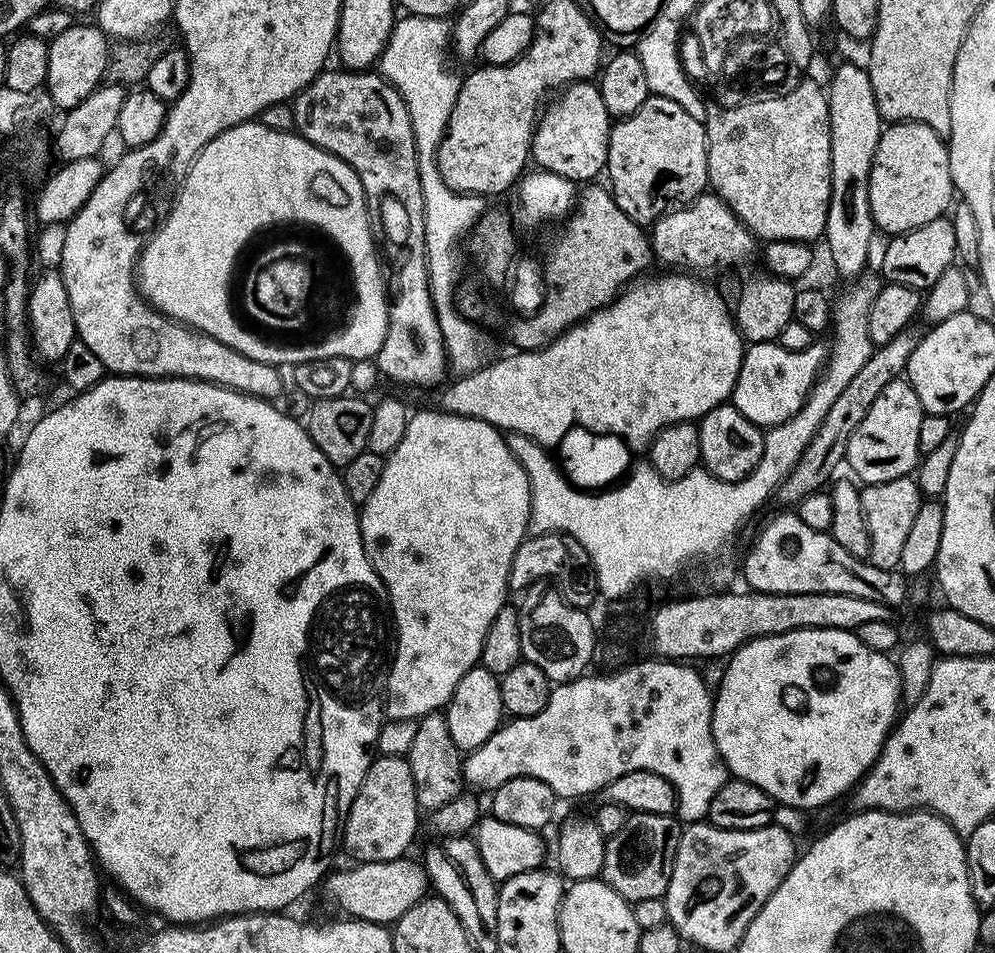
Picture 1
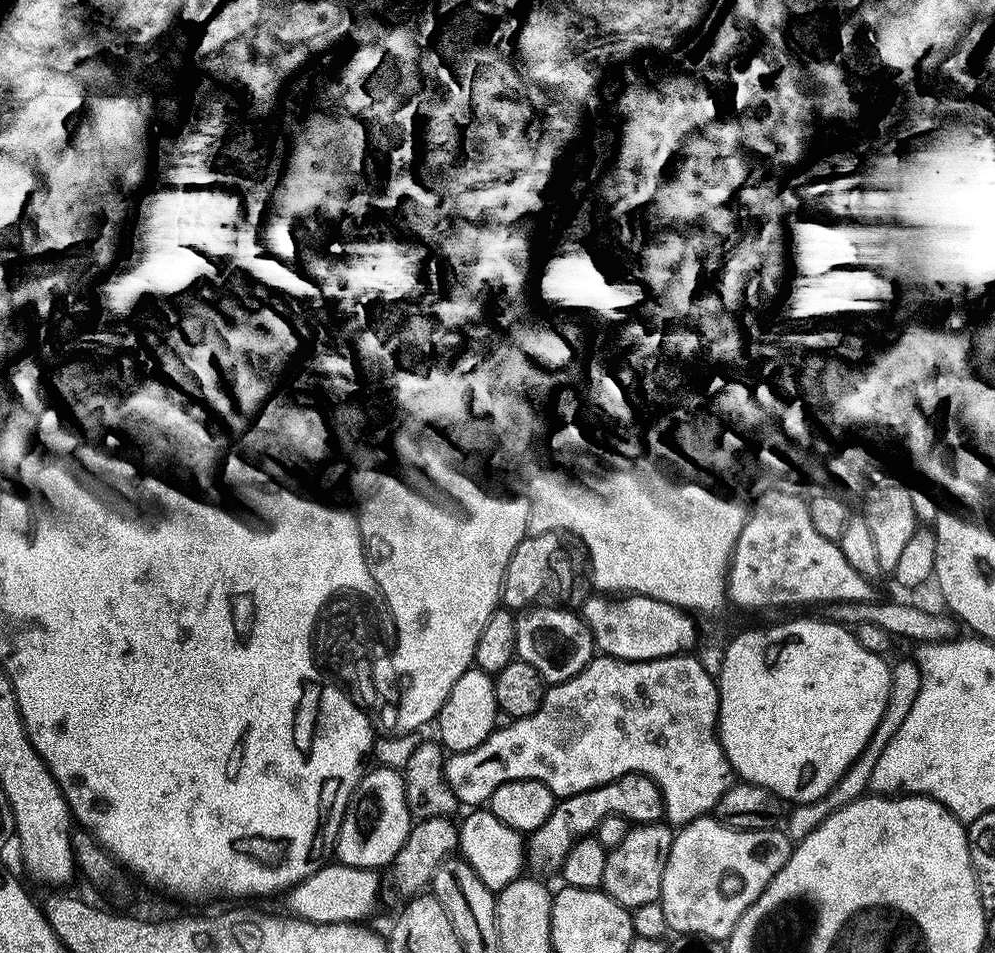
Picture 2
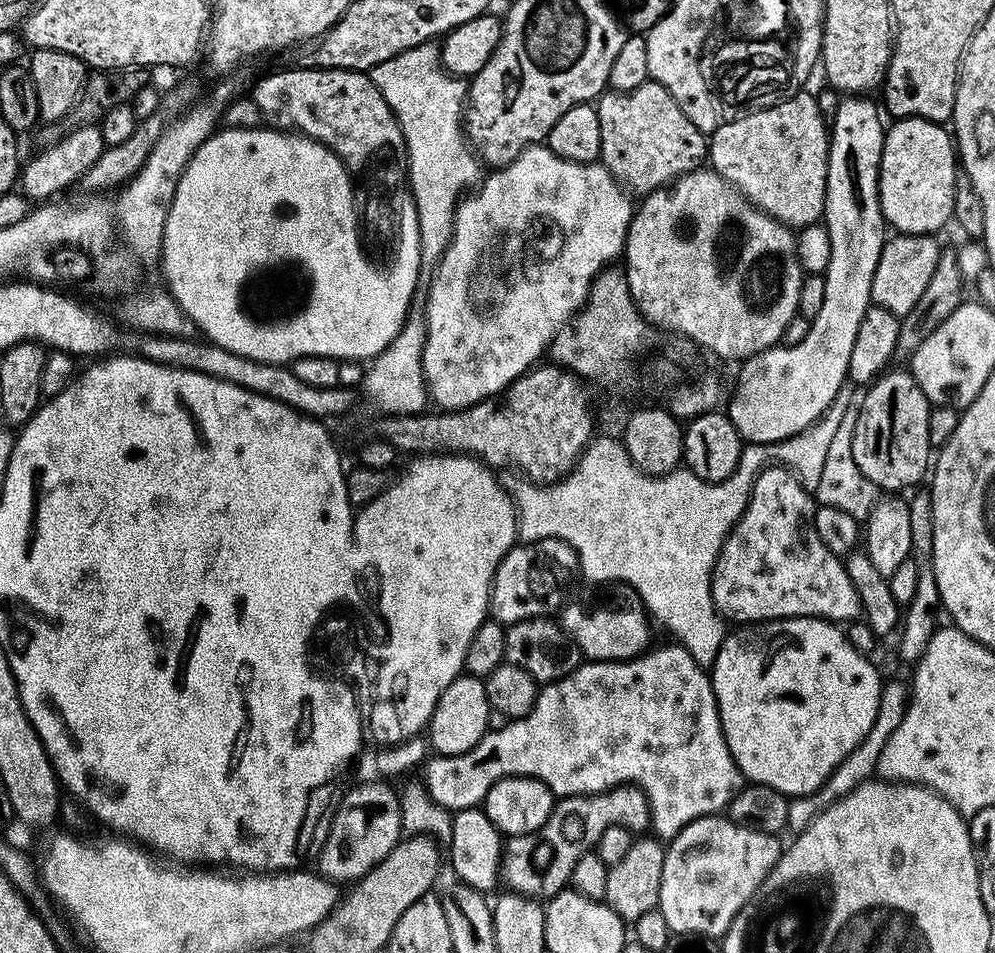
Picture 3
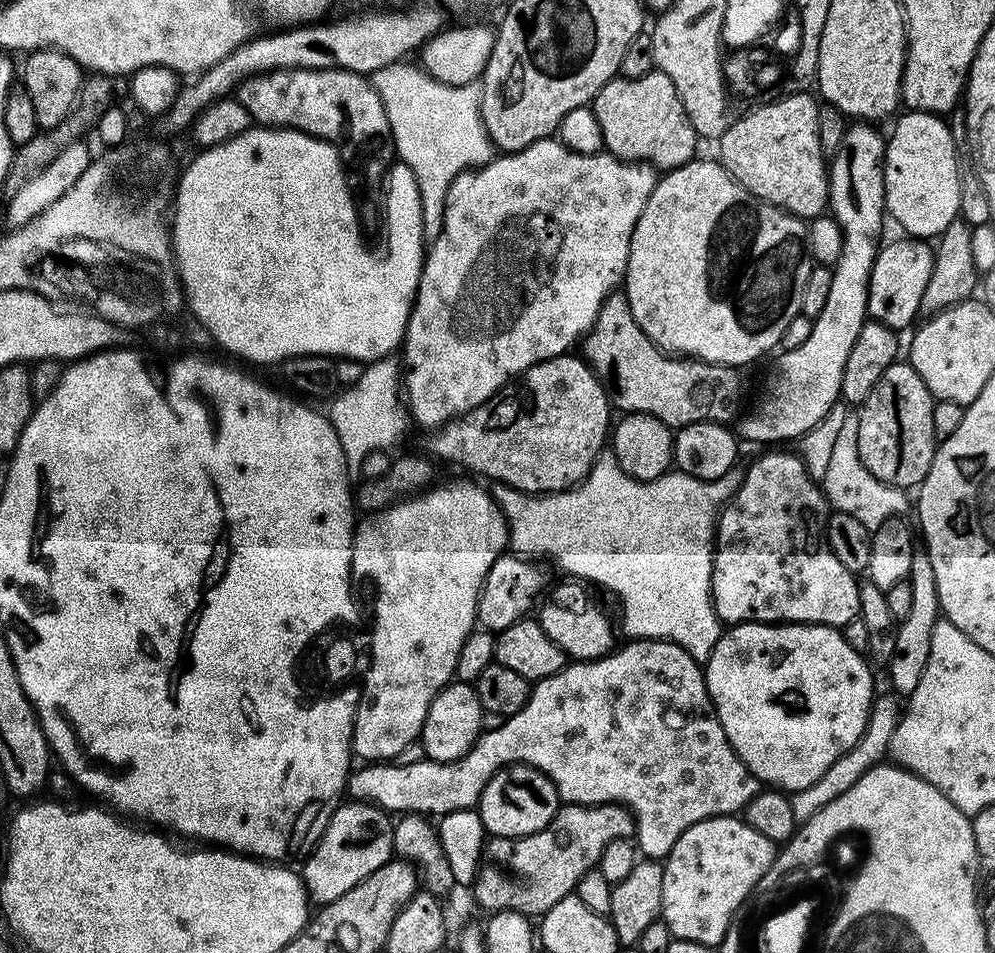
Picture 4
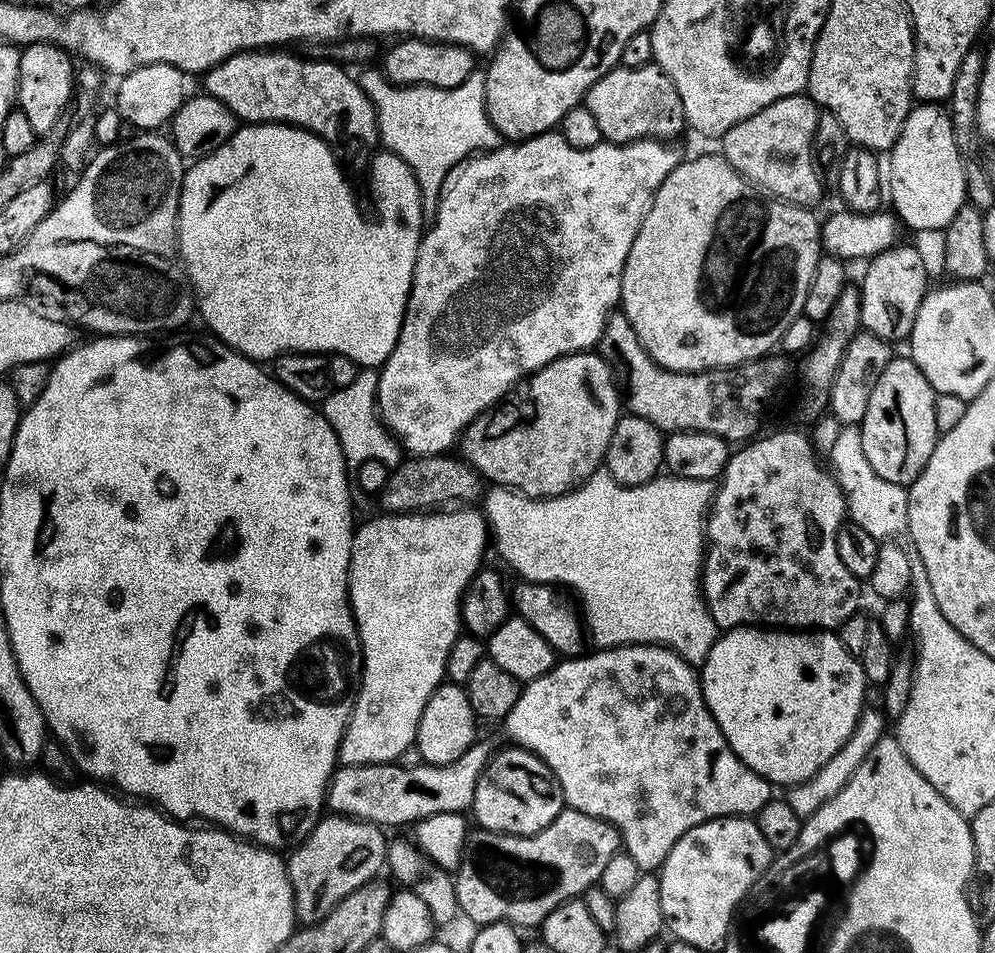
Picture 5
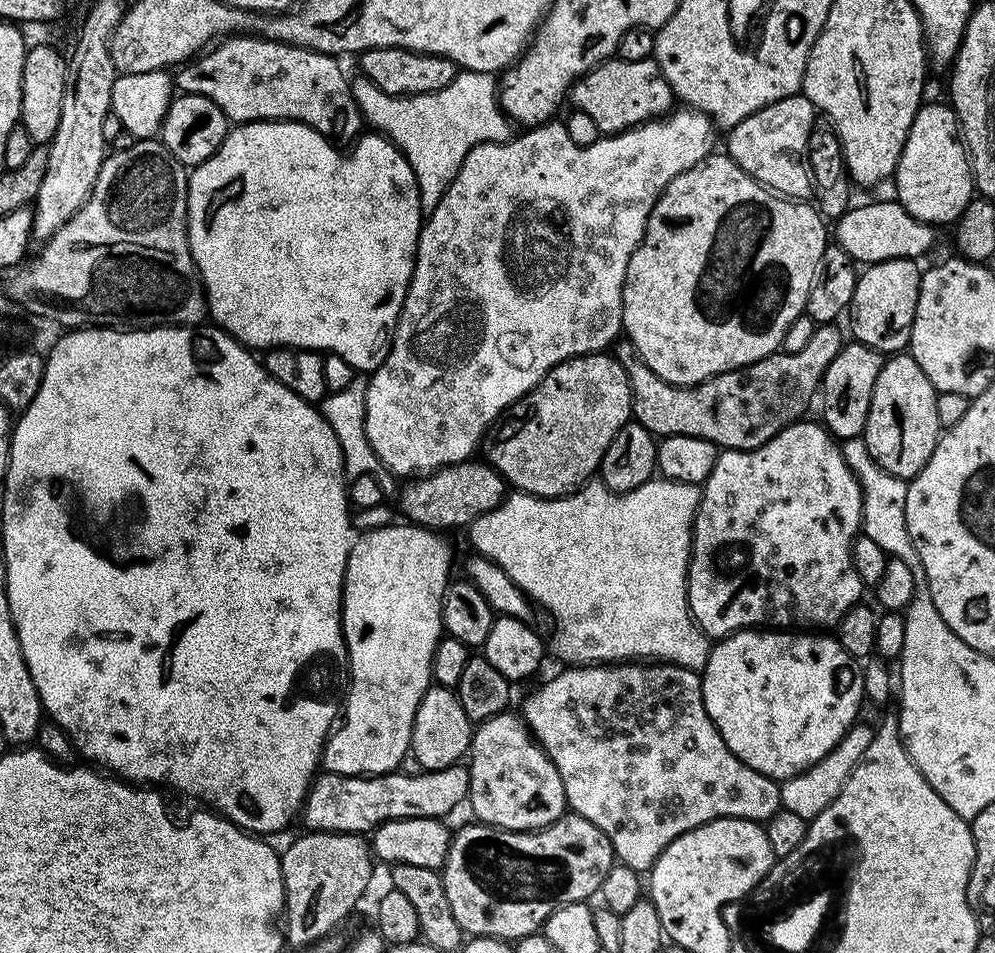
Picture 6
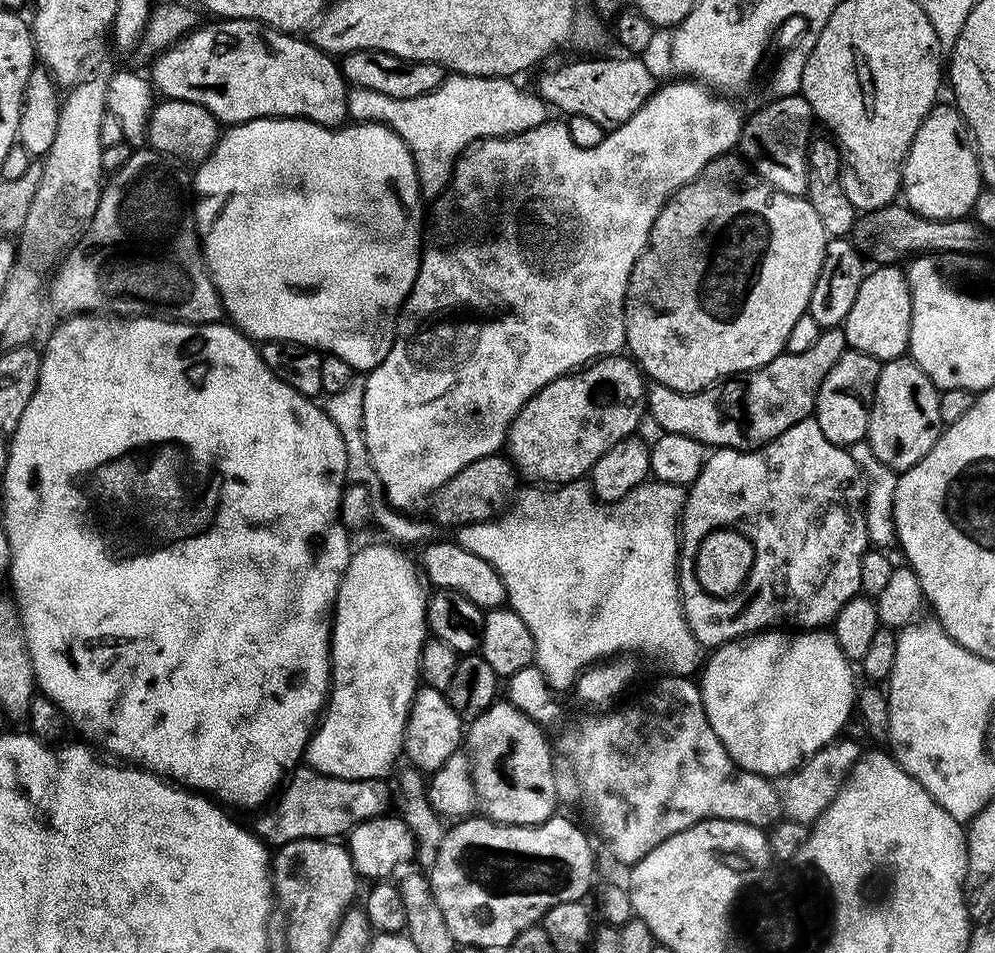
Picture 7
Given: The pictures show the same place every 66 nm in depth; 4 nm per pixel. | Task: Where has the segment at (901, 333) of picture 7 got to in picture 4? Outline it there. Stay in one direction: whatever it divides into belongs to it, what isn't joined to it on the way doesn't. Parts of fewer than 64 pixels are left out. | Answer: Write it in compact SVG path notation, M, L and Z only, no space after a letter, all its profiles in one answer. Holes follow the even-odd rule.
M903 238L879 249L868 283L868 314L873 321L888 328L911 329L912 319L920 316L922 293L934 270L934 248L920 238Z

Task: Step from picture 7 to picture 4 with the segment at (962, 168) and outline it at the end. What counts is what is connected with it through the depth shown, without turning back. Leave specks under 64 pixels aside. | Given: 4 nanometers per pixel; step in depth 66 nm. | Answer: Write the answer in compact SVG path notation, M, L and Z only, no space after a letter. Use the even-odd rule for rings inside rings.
M915 110L903 114L895 121L884 150L886 212L908 231L905 233L909 237L936 238L962 212L962 167L956 161L958 140L943 115Z

